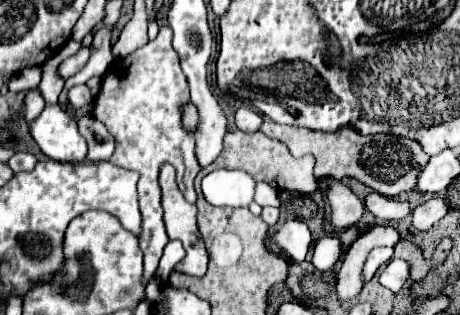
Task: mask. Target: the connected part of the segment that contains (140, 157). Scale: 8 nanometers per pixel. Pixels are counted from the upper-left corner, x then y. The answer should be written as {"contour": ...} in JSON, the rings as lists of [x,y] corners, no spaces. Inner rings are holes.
{"contour":[[[163,26],[153,42],[109,66],[101,84],[101,92],[95,100],[95,110],[91,112],[91,116],[101,120],[115,138],[115,152],[111,156],[111,164],[141,174],[137,186],[141,198],[139,206],[143,214],[143,232],[139,236],[139,246],[145,254],[145,286],[155,276],[163,248],[169,242],[163,221],[161,188],[157,180],[159,166],[163,162],[169,162],[173,164],[173,168],[177,168],[177,184],[187,201],[193,204],[197,202],[194,180],[201,166],[197,163],[194,153],[194,136],[187,134],[187,130],[183,130],[181,126],[181,108],[185,106],[185,102],[189,102],[187,78],[179,66],[179,56],[171,46],[171,28]],[[181,158],[185,168],[181,168]]]}

